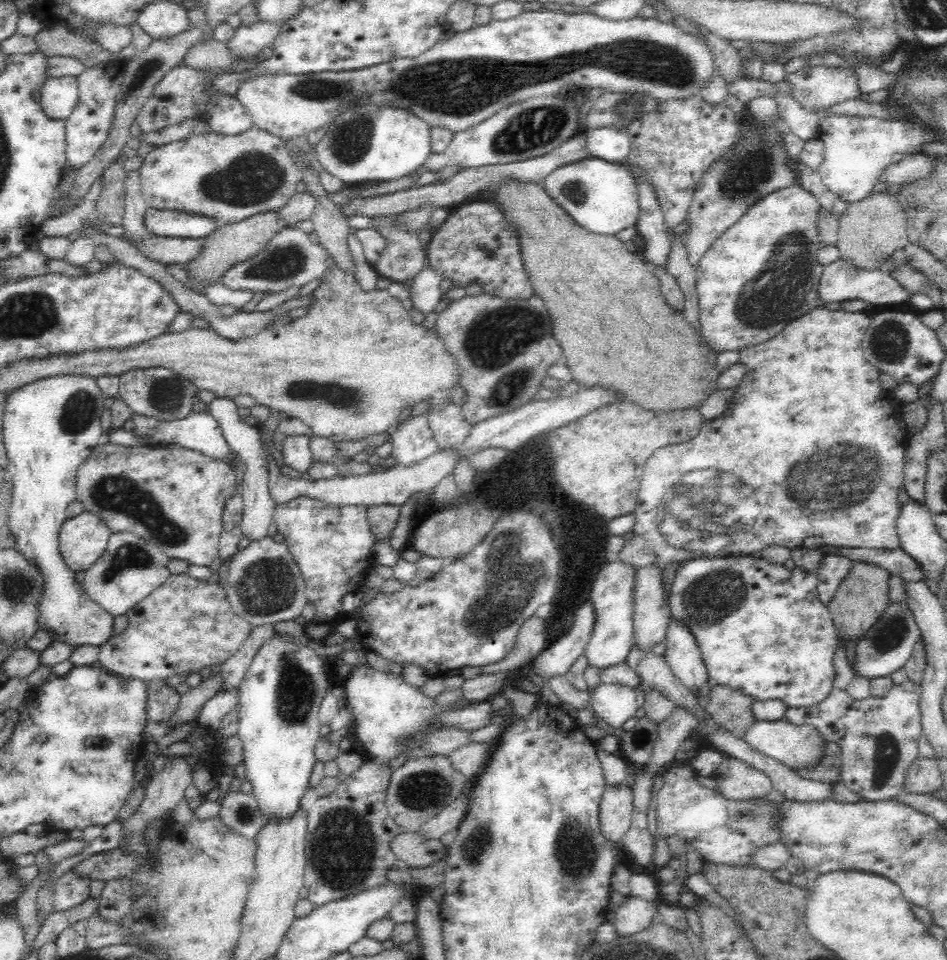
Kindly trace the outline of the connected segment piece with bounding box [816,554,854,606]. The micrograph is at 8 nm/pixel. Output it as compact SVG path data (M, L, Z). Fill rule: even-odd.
M823 556L822 562L817 569L819 597L827 604L834 598L838 586L844 582L844 578L852 570L851 560L839 556Z

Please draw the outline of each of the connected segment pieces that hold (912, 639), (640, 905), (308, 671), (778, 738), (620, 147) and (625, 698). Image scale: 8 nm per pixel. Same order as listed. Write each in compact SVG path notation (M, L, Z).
M888 604L876 626L870 628L855 646L854 658L858 676L864 676L866 679L895 676L896 671L902 669L912 656L914 646L920 639L921 632L910 607L905 604Z
M628 896L626 902L617 907L610 918L617 936L630 936L652 925L655 912L655 901L648 902Z
M272 633L271 637L266 638L266 640L262 642L261 647L254 653L252 662L248 670L246 670L246 677L242 685L238 688L239 698L237 712L240 724L237 736L243 743L243 764L245 765L247 780L250 780L253 785L253 795L258 799L258 805L260 805L264 820L268 820L268 818L281 818L281 820L290 818L290 816L298 810L302 796L304 796L308 788L311 788L309 786L309 776L311 775L314 763L317 762L315 758L315 747L322 738L320 734L322 725L319 720L319 709L325 695L332 690L330 680L328 680L328 670L326 669L324 657L322 657L318 651L314 650L313 647L310 647L310 644L302 642L302 639L300 639L301 635L306 635L306 633Z
M783 719L773 722L756 721L755 724L746 731L743 737L744 741L752 750L768 756L780 763L788 765L788 767L807 767L818 764L822 755L822 748L824 743L820 739L820 734L812 729L812 727L792 725Z
M594 128L584 131L586 158L602 159L610 164L627 160L631 142L625 130Z
M604 684L590 690L592 707L609 727L621 728L638 710L637 691L626 684Z

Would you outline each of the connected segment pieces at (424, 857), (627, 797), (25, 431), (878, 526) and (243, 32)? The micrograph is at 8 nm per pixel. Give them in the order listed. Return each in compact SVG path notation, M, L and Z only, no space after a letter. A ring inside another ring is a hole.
M416 832L397 834L389 847L398 860L412 867L427 867L444 856L444 845L439 839L425 839Z
M626 783L605 788L599 802L598 814L601 835L615 846L631 826L633 795Z
M56 375L53 377L41 378L40 380L30 382L28 384L18 387L16 390L10 391L7 396L7 401L5 404L5 410L3 414L3 441L5 444L5 453L8 459L8 464L5 466L5 470L9 475L9 483L12 485L11 488L11 503L7 518L7 527L10 536L13 536L15 540L14 548L34 566L38 566L38 570L41 572L41 581L43 582L43 587L41 588L41 595L39 596L39 601L37 602L37 630L45 630L51 634L51 642L63 642L68 646L100 646L103 642L106 642L110 637L110 631L112 628L113 618L98 606L91 598L88 593L84 590L83 583L76 581L76 571L73 571L66 565L62 553L60 553L59 545L59 532L62 528L62 524L67 519L66 510L68 510L69 504L77 499L77 470L92 453L94 449L103 441L104 432L101 427L101 416L105 411L104 400L105 396L100 392L96 381L93 377L82 376L82 375Z
M818 307L818 308L814 308L814 310L810 310L810 312L809 312L809 313L808 313L808 314L804 314L804 316L801 316L801 317L800 317L800 318L796 318L796 320L793 320L793 321L792 321L792 322L790 322L790 324L789 324L789 325L788 325L788 326L786 326L786 329L785 329L785 330L784 330L784 331L783 331L783 332L782 332L782 333L781 333L781 334L778 334L778 336L776 336L776 337L775 337L775 338L772 338L772 339L771 339L771 340L770 340L770 341L767 341L767 342L764 342L764 343L763 343L763 344L760 344L760 345L757 345L757 346L752 346L752 347L747 347L747 348L744 348L744 349L742 349L742 350L740 350L740 360L738 360L738 362L740 362L740 363L742 363L742 364L743 364L743 365L746 365L746 376L744 376L744 378L742 378L742 382L741 382L741 383L740 383L740 384L739 384L739 385L738 385L738 386L736 386L736 387L735 387L735 388L734 388L734 394L733 394L733 399L732 399L732 400L731 400L731 402L730 402L730 404L729 404L729 407L728 407L728 409L727 409L727 410L726 410L726 411L725 411L725 412L724 412L724 413L723 413L723 414L721 414L721 415L720 415L720 416L719 416L719 417L716 417L716 418L713 418L713 419L708 419L708 420L704 420L704 422L703 422L703 423L702 423L702 426L701 426L701 429L700 429L700 430L699 430L699 433L698 433L698 434L697 434L697 435L696 435L696 436L694 436L694 438L691 438L691 439L690 439L690 440L687 440L687 441L686 441L686 442L683 442L683 443L680 443L680 444L671 444L671 445L668 445L668 446L663 446L663 447L662 447L662 448L659 448L659 449L658 449L658 450L655 450L655 451L654 451L654 454L652 454L652 458L650 458L650 460L647 460L647 461L646 461L646 466L644 466L644 472L643 472L643 474L642 474L642 480L641 480L641 482L640 482L640 485L639 485L639 493L638 493L638 496L637 496L637 505L636 505L636 508L635 508L635 509L634 509L634 510L633 510L633 513L634 513L634 516L635 516L635 523L634 523L634 526L633 526L633 532L634 532L634 534L635 534L635 535L640 535L640 536L643 536L643 537L644 537L644 538L645 538L645 539L646 539L646 540L647 540L647 541L648 541L648 542L649 542L649 544L650 544L650 546L651 546L651 549L652 549L652 550L653 550L653 552L654 552L654 553L655 553L655 556L656 556L656 562L657 562L657 563L661 563L661 564L662 564L662 565L665 565L665 564L672 564L672 562L677 562L677 563L681 563L681 562L686 562L686 561L688 561L688 560L689 560L689 559L692 559L692 558L726 558L726 556L750 556L750 555L752 555L752 554L754 554L754 552L758 552L758 550L761 550L761 551L762 551L762 550L764 550L764 549L765 549L765 548L766 548L766 547L768 547L768 546L782 546L782 547L788 547L788 548L791 548L791 549L793 549L793 548L797 548L797 547L800 547L800 546L802 546L802 544L803 544L803 540L804 540L804 539L805 539L805 538L808 538L808 536L819 536L819 537L822 537L822 542L823 542L823 544L824 544L824 545L830 545L830 546L837 546L837 547L864 547L864 548L869 548L869 549L895 549L895 548L898 548L898 547L899 547L899 536L898 536L898 531L897 531L897 518L898 518L898 516L899 516L899 510L898 510L898 501L897 501L897 500L896 500L896 498L898 498L898 492L900 492L900 488L901 488L901 487L902 487L902 486L903 486L903 485L902 485L902 482L903 482L903 476L904 476L904 474L903 474L903 468L904 468L904 467L905 467L905 458L906 458L906 455L905 455L905 452L906 452L906 445L907 445L907 444L908 444L908 441L909 441L909 437L908 437L908 436L906 436L906 433L904 433L904 431L902 431L902 427L900 427L900 418L898 418L898 412L894 412L894 410L896 410L896 406L892 406L892 410L886 410L886 404L888 404L888 402L886 402L886 391L885 391L885 390L884 390L884 389L882 389L882 384L880 384L880 381L878 381L878 376L879 376L879 374L880 374L880 373L881 373L881 371L879 371L879 370L878 370L878 369L877 369L877 368L876 368L876 367L875 367L875 366L872 366L872 364L870 364L870 363L869 363L869 362L868 362L868 361L867 361L867 360L866 360L866 359L865 359L865 358L864 358L864 355L863 355L863 348L862 348L862 346L861 346L861 345L862 345L862 344L863 344L863 339L864 339L864 334L866 334L866 328L868 328L868 326L869 326L869 324L870 324L870 322L868 322L868 316L864 316L864 314L862 314L862 312L854 312L854 314L852 314L852 312L844 312L844 310L828 310L828 309L822 309L822 307ZM892 412L894 412L894 426L886 426L886 418L888 418L888 416L890 416L890 414L892 414ZM758 501L759 501L759 502L760 502L760 503L761 503L761 506L762 506L762 510L761 510L761 514L758 514L758 516L757 516L757 518L756 518L756 504L757 504L757 505L758 505L758 503L759 503L759 502L758 502Z
M260 19L251 25L241 24L235 29L234 36L228 40L228 49L242 59L252 60L260 50L264 50L266 46L272 46L282 26L289 22L289 19L272 22Z

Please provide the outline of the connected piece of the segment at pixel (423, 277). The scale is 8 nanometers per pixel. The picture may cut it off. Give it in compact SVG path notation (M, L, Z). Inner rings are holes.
M425 265L411 281L412 290L409 296L414 303L414 308L418 308L426 315L432 312L442 298L440 284L444 280L442 270Z

